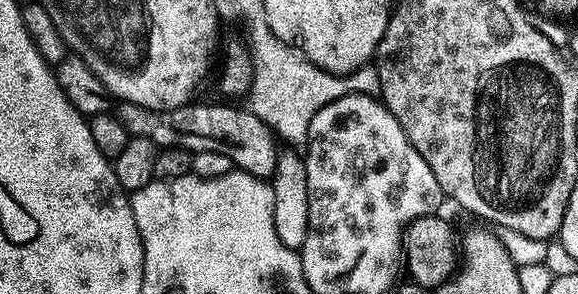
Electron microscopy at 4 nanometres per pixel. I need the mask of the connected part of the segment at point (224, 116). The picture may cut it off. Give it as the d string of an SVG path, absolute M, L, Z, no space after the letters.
M190 101L183 107L170 111L147 109L143 105L122 102L115 114L132 137L147 137L158 149L178 147L194 153L210 151L231 157L234 168L254 175L257 179L268 180L277 167L277 139L273 131L264 123L260 114L244 106L224 107L221 103L197 103Z

